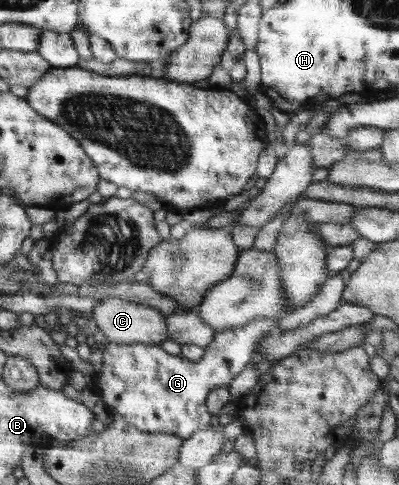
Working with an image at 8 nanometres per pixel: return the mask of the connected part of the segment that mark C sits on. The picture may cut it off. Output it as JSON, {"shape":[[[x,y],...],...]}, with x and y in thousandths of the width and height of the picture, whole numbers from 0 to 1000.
{"shape":[[[293,614],[256,616],[233,635],[233,656],[248,678],[276,707],[368,707],[401,711],[419,697],[416,649],[401,645],[386,633],[341,625],[336,619],[316,621]]]}

